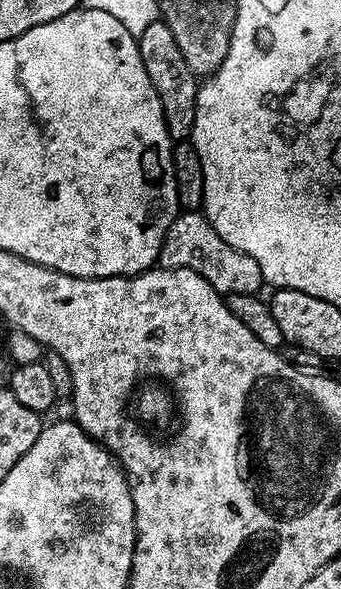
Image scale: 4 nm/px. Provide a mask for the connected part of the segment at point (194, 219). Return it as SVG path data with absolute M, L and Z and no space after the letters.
M183 211L163 240L159 252L158 264L164 269L188 269L201 279L205 279L221 294L249 295L258 294L259 288L264 288L265 282L261 275L261 267L253 260L253 255L245 255L237 251L237 247L229 247L221 235L207 221L206 216L199 211Z

